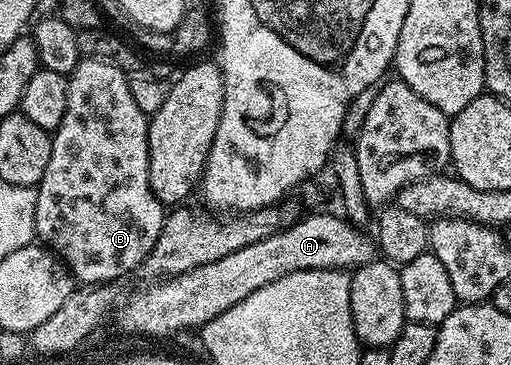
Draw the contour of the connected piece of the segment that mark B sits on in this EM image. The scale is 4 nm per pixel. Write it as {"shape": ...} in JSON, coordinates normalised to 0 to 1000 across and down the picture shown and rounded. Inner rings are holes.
{"shape":[[[157,159],[155,175],[131,208],[127,321],[119,321],[119,342],[104,362],[104,408],[96,419],[96,452],[88,463],[88,485],[80,485],[72,515],[68,641],[74,663],[106,690],[123,729],[162,781],[217,781],[227,773],[223,764],[233,764],[254,742],[270,745],[299,682],[299,671],[307,671],[307,649],[319,625],[323,559],[307,542],[292,507],[292,386],[288,384],[292,318],[276,310],[268,277],[260,277],[260,255],[252,255],[249,211],[250,197],[237,192],[229,178],[205,178],[205,167]]]}

